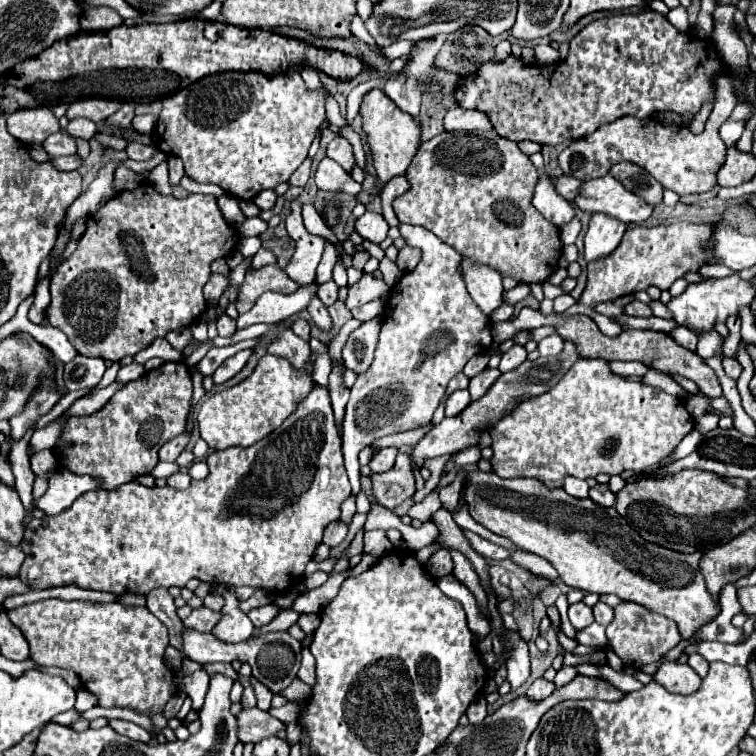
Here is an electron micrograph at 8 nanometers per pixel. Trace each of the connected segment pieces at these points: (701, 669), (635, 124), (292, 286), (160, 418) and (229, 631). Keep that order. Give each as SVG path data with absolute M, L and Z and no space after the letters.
M690 655L688 665L690 665L702 679L708 675L708 661L706 661L702 655Z
M720 83L720 99L712 109L706 129L702 135L692 135L690 129L676 125L662 125L656 119L636 119L624 117L608 127L596 129L592 135L572 141L558 157L564 175L576 177L578 181L588 181L596 177L604 177L614 163L630 161L644 167L654 179L662 183L662 187L676 191L678 195L700 195L716 187L716 175L726 163L726 145L718 137L718 127L724 123L732 109L736 107L732 95L732 87L724 87Z
M266 265L260 269L248 267L246 269L246 279L244 285L238 293L238 313L246 313L254 307L254 303L258 301L258 297L266 291L276 291L276 293L294 293L298 289L298 283L294 283L292 279L288 279L288 275L284 275L284 271L276 265Z
M180 361L162 363L158 369L118 389L98 413L70 417L60 441L70 441L72 447L60 453L58 459L66 469L76 471L76 475L96 475L104 479L104 489L116 489L136 475L148 473L158 463L156 451L184 433L190 399L192 379L188 367Z
M226 584L213 586L210 593L220 594L226 603L222 607L222 617L212 629L216 639L224 639L224 643L240 643L246 641L254 633L254 625L248 615L240 609L240 601L235 595L235 588Z

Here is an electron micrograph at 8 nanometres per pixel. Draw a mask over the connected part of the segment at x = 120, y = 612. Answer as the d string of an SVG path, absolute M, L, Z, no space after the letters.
M44 599L32 605L8 611L14 625L20 627L28 645L30 659L42 667L62 667L78 673L82 685L98 697L98 707L128 707L148 717L162 713L166 703L176 695L174 673L164 665L162 653L168 647L168 629L146 607L120 607L120 603L92 603L92 601L62 601Z

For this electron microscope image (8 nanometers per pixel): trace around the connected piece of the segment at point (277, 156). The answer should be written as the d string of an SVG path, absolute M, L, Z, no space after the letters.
M288 71L284 75L274 75L272 79L260 75L260 73L218 73L218 75L210 75L210 77L204 77L196 83L192 83L190 87L178 91L176 95L172 97L166 97L164 99L164 109L160 113L160 119L156 123L156 129L154 129L154 143L160 151L164 151L166 155L176 155L184 161L184 171L198 183L214 183L214 185L220 185L224 191L228 191L228 195L234 195L238 199L254 199L260 191L264 189L276 189L278 183L282 181L288 181L290 175L298 169L298 165L306 159L308 155L308 149L314 141L314 135L316 135L316 129L320 127L320 123L326 119L326 111L324 111L324 93L318 93L318 91L310 91L300 73L296 71Z

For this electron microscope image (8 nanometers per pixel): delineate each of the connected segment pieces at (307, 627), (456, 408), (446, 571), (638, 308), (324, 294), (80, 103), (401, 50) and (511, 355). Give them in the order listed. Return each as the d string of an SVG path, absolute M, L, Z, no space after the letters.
M302 613L298 619L298 625L306 635L312 635L314 629L320 625L320 615L318 613Z
M458 389L458 391L454 391L448 399L446 399L446 417L456 417L468 403L470 403L472 399L470 399L470 393L468 393L468 389Z
M436 551L428 559L426 567L428 567L428 571L432 573L434 579L444 577L444 575L450 575L452 573L452 557L450 557L450 551Z
M630 301L626 307L624 307L624 315L634 315L634 317L650 317L652 311L646 303L640 303L640 301Z
M328 281L328 283L322 283L320 289L318 289L318 297L326 303L326 305L334 305L336 299L338 299L338 287L334 281Z
M78 99L74 101L68 111L66 117L74 119L74 117L88 117L94 123L100 123L104 119L108 119L110 115L114 115L120 109L120 101L114 99Z
M396 41L396 43L392 43L390 47L386 47L386 49L384 49L384 55L386 55L388 59L396 59L396 57L408 55L412 45L414 45L412 41Z
M516 345L512 349L508 349L504 355L502 355L502 361L500 361L500 371L510 371L510 369L516 369L522 361L526 361L526 349Z

